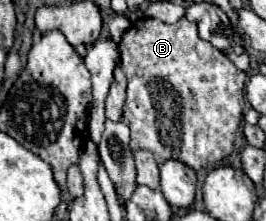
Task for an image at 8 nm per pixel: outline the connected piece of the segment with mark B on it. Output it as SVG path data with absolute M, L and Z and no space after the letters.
M142 17L122 35L118 45L122 71L128 79L128 91L122 111L122 123L130 127L130 149L152 151L158 165L168 159L182 161L194 171L212 169L226 159L234 149L234 137L242 127L244 113L244 85L246 73L238 71L226 53L214 49L208 41L198 37L198 27L182 17L168 25L160 19Z

